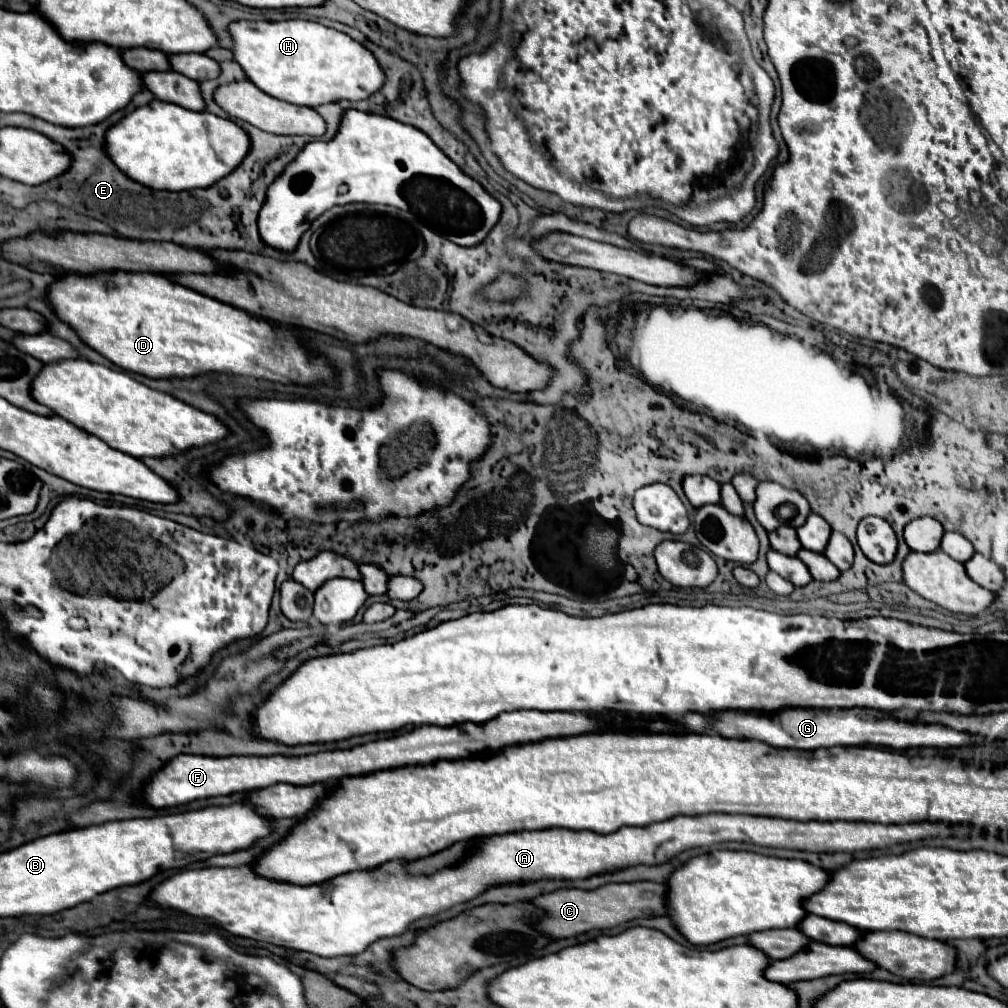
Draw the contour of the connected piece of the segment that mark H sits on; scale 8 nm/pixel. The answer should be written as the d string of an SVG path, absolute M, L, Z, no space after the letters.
M238 20L228 26L230 38L234 42L232 56L242 66L246 78L256 84L262 92L286 100L290 104L298 106L314 106L314 104L326 104L326 102L338 102L338 100L364 100L366 96L372 96L382 88L384 72L378 68L378 62L374 60L374 54L362 48L358 42L350 40L346 34L326 28L318 22L308 20L286 20L286 22L248 22Z

